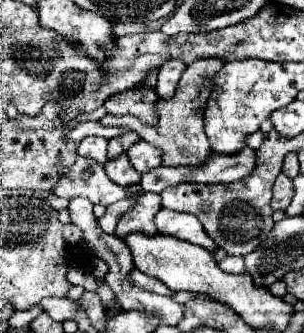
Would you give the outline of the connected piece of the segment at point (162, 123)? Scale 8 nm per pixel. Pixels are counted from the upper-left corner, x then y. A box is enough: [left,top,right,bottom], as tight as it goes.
[101,61,221,167]

